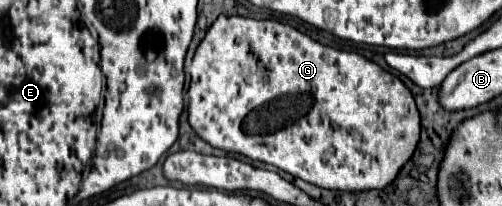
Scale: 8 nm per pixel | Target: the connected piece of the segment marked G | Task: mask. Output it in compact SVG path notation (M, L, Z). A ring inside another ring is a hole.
M219 16L213 26L207 30L207 36L199 44L193 62L191 62L191 84L189 84L189 124L191 128L213 148L221 148L227 152L239 152L251 160L259 160L265 164L271 164L291 176L299 176L315 186L331 188L331 190L383 190L393 178L397 176L399 168L413 156L415 146L419 142L419 112L415 106L415 100L411 92L405 88L405 84L393 76L391 72L383 70L375 62L369 62L367 58L335 50L331 46L323 46L309 36L301 34L297 28L289 24L281 24L275 20L253 20L253 18L241 18L241 16Z

